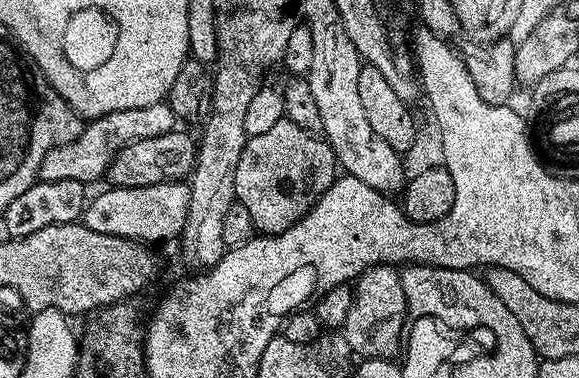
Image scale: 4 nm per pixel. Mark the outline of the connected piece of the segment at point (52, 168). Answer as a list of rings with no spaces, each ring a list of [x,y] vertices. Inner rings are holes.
[[[164,102],[153,106],[137,106],[137,110],[117,110],[104,116],[94,117],[73,138],[73,142],[65,142],[65,146],[53,146],[45,158],[41,158],[38,179],[49,182],[81,182],[94,185],[94,180],[102,181],[107,174],[108,166],[113,158],[124,148],[141,138],[157,138],[157,134],[169,134],[176,127],[177,121],[171,105]]]

